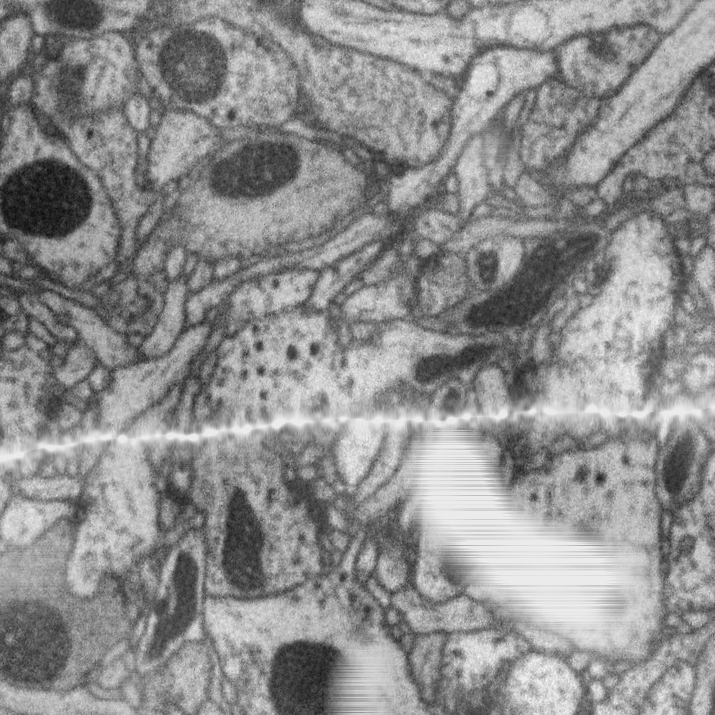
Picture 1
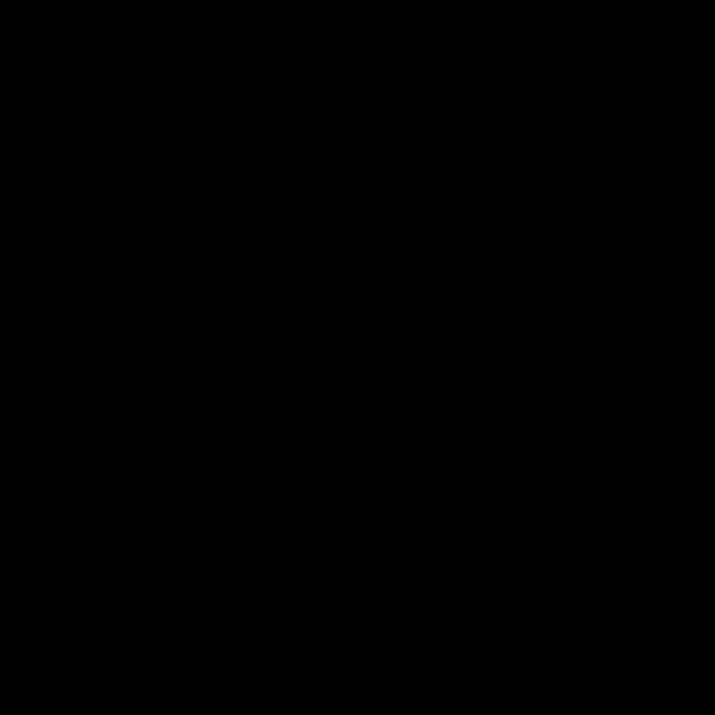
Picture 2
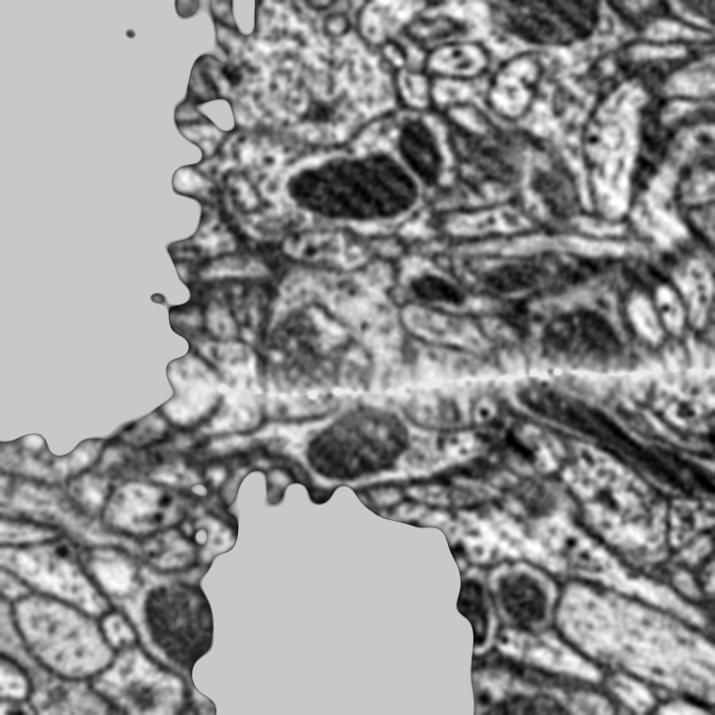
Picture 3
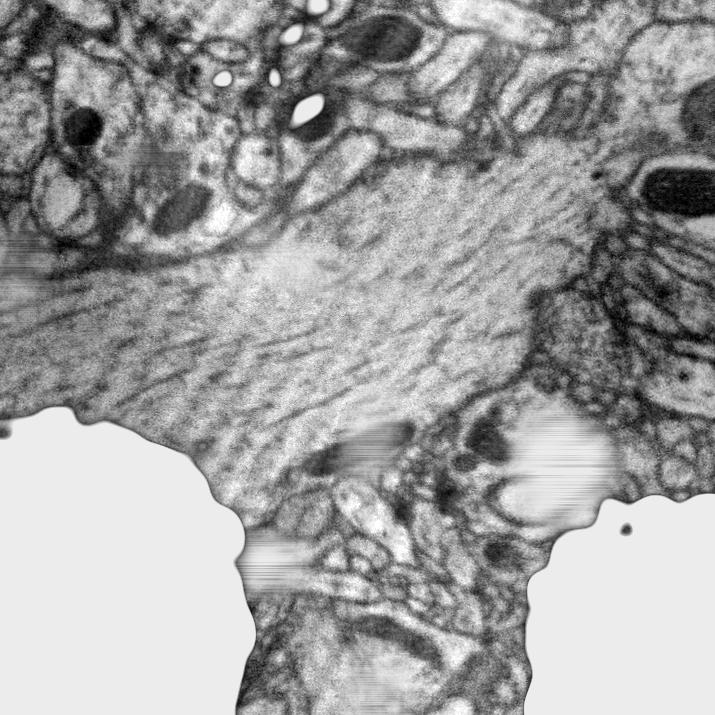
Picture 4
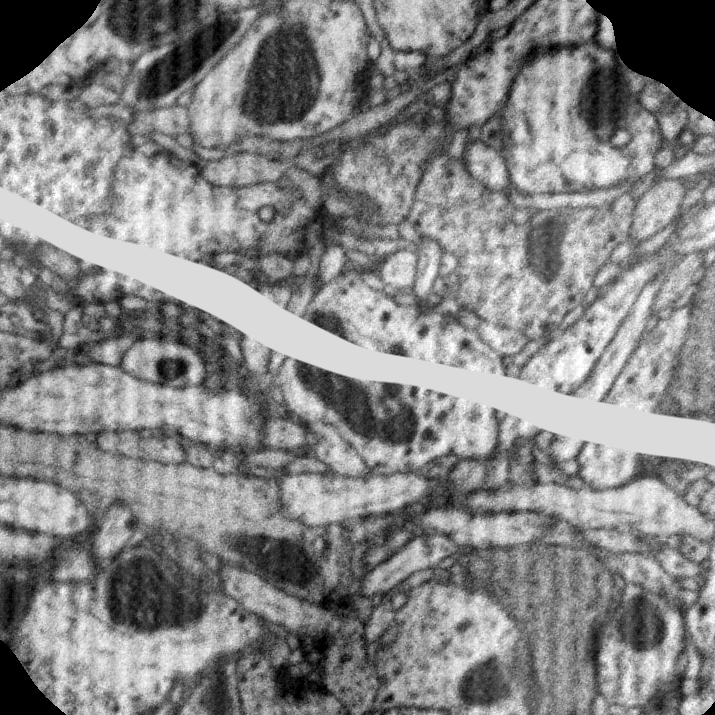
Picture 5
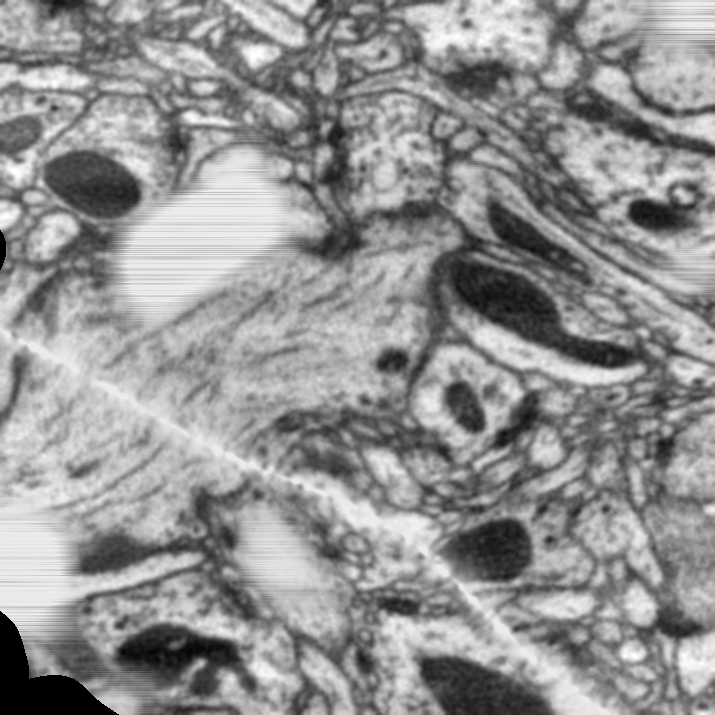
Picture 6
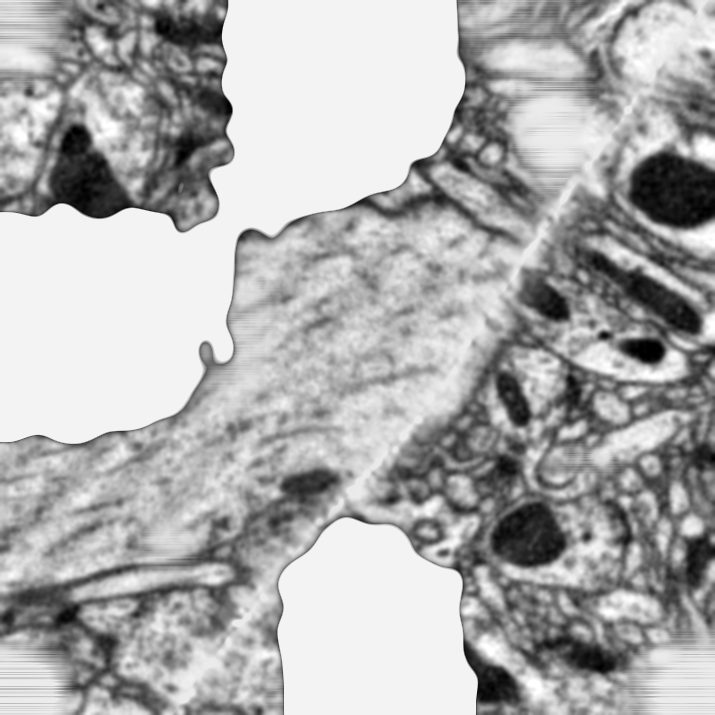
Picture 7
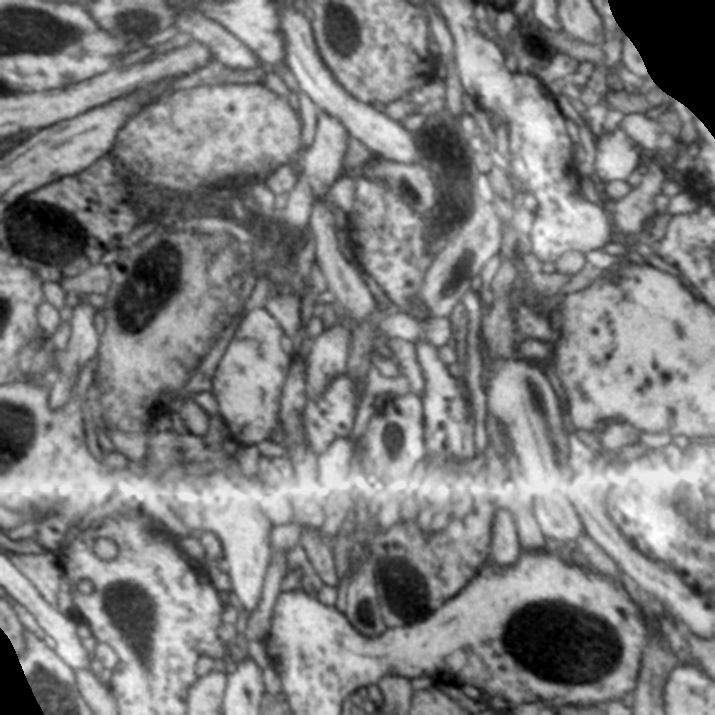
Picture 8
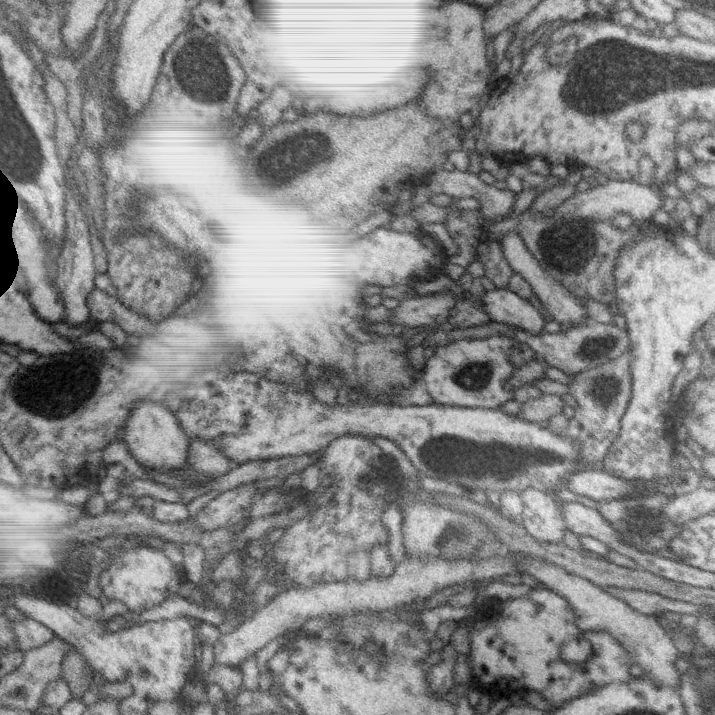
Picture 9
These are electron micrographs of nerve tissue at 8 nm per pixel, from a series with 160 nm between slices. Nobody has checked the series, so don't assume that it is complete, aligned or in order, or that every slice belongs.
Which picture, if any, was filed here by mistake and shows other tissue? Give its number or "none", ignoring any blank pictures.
3

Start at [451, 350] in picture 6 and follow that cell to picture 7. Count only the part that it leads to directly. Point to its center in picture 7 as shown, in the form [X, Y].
[527, 396]

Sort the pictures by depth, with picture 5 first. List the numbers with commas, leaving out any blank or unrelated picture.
5, 1, 8, 9, 6, 7, 4

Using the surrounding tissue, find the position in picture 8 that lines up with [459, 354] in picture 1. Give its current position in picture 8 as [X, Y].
[438, 282]

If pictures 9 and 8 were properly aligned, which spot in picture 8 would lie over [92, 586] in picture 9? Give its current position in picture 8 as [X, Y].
[544, 85]

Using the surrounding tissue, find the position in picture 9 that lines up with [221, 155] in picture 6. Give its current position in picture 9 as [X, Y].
[148, 470]

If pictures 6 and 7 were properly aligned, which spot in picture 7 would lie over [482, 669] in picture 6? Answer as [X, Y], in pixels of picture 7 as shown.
[482, 653]

